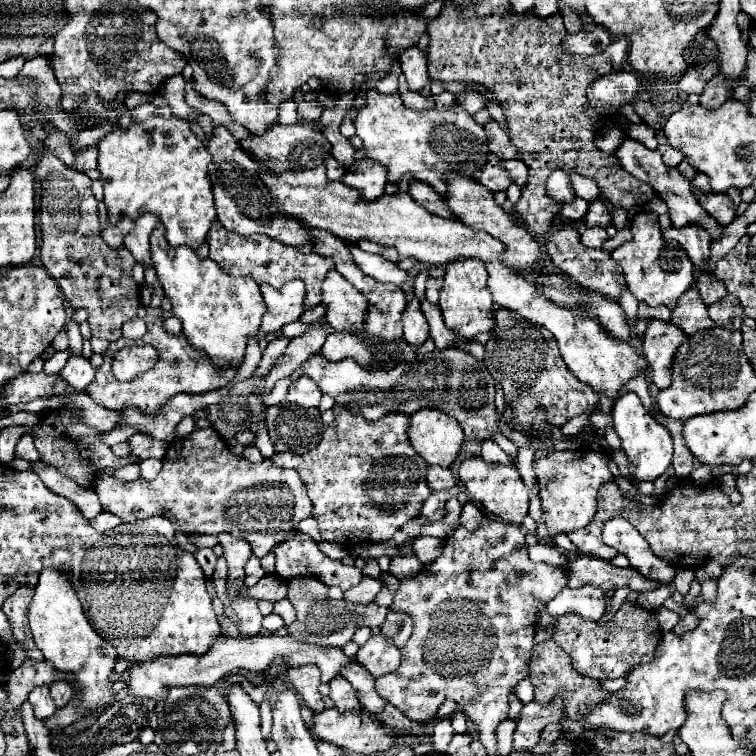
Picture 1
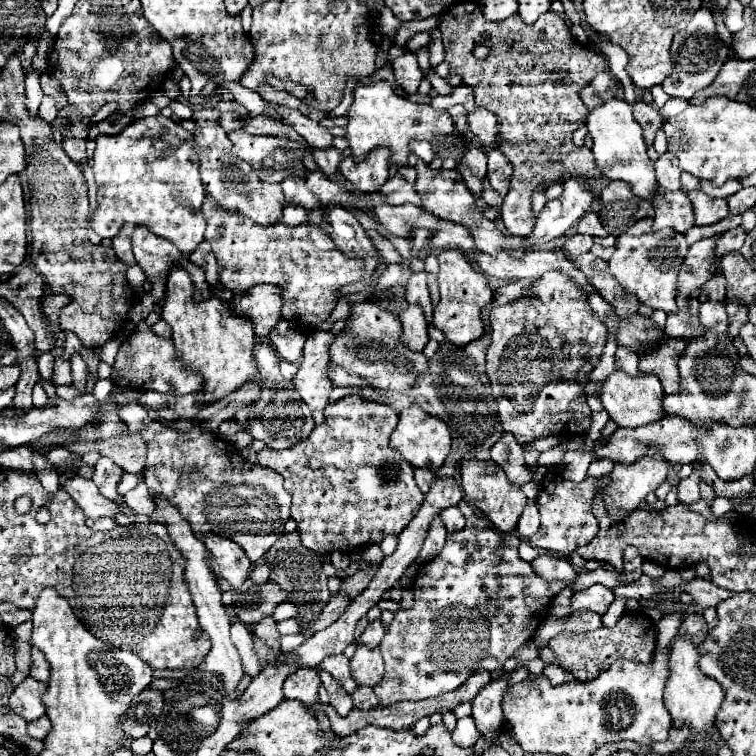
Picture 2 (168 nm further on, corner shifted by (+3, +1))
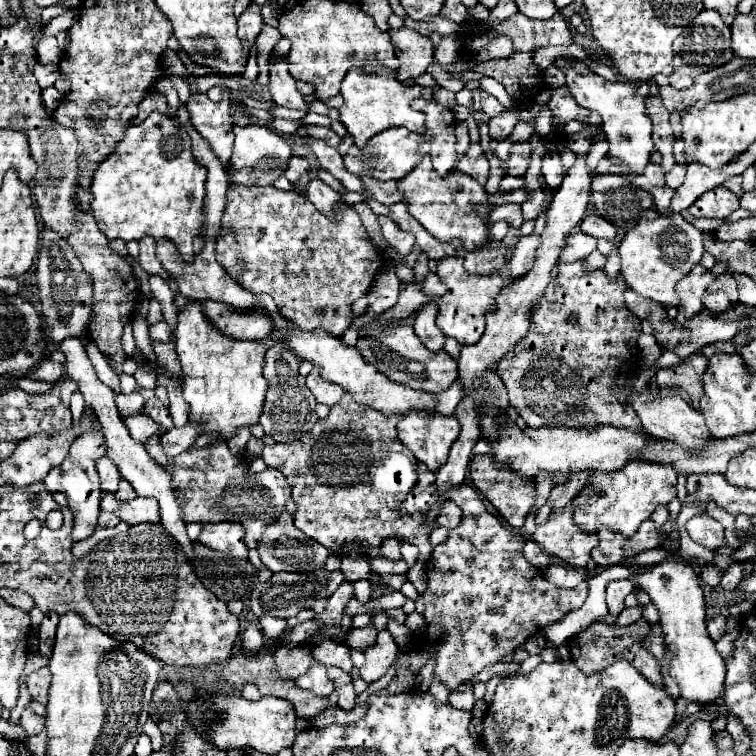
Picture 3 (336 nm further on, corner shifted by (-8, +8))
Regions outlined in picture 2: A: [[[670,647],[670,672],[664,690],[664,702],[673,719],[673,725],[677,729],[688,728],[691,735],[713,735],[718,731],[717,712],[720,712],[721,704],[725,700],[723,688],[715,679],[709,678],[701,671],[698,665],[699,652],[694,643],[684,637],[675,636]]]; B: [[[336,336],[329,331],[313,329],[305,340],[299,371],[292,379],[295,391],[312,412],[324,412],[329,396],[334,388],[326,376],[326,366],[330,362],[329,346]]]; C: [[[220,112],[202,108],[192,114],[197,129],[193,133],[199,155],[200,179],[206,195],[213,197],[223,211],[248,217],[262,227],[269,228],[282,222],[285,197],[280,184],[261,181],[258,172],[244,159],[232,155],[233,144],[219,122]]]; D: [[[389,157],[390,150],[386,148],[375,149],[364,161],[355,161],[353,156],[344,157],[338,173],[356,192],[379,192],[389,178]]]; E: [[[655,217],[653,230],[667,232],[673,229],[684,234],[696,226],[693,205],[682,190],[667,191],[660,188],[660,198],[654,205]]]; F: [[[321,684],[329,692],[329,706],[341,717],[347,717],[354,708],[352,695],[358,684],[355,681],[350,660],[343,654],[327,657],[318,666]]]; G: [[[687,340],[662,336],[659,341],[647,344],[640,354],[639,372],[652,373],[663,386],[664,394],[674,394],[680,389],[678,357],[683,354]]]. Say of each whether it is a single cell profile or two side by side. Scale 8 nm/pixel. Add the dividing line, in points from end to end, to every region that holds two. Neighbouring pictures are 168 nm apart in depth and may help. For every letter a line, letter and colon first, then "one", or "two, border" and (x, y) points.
A: one
B: one
C: one
D: one
E: one
F: two, border (319, 671), (327, 672), (349, 696)
G: one

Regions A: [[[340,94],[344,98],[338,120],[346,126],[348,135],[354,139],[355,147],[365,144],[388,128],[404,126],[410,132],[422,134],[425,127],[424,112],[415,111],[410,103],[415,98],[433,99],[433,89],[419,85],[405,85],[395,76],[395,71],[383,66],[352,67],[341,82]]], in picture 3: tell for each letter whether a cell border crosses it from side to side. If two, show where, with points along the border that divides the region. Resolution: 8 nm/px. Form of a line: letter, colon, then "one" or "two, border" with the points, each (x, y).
A: one

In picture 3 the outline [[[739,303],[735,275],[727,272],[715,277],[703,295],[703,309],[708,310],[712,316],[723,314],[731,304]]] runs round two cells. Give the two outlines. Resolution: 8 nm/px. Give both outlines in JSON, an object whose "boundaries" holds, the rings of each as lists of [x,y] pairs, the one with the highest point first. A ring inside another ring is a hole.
{"boundaries":[[[[727,272],[720,274],[720,276],[715,277],[715,280],[710,283],[707,291],[709,291],[709,293],[721,291],[721,293],[726,293],[731,304],[739,303],[739,292],[735,275],[730,275]]],[[[715,291],[715,293],[705,292],[702,298],[703,309],[708,310],[712,316],[723,314],[731,306],[729,298],[726,293]]]]}

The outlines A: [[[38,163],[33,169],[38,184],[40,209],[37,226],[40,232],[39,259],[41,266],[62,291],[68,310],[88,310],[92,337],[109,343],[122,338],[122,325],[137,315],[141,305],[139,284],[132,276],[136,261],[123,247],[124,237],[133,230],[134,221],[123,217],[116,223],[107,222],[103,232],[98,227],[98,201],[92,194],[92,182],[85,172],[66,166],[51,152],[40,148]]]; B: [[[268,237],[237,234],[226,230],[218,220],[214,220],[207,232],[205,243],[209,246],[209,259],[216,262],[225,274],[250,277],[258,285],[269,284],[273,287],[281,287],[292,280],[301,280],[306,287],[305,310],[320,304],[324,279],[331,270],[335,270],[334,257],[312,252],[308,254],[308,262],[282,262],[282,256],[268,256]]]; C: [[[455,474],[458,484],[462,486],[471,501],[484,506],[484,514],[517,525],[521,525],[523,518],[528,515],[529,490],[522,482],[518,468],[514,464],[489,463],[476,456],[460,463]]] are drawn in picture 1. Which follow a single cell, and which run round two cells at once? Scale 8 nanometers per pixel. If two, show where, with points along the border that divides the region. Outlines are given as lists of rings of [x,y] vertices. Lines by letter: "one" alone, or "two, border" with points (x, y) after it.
A: two, border (101, 232), (101, 237), (111, 246), (114, 248), (122, 247)
B: one
C: one

